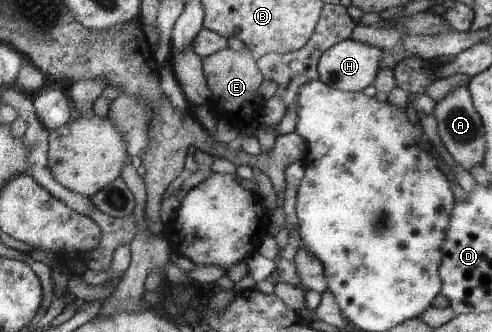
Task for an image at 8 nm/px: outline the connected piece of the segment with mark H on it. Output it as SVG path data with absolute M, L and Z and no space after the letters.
M349 38L326 50L319 62L320 79L344 91L361 92L377 80L387 50Z

